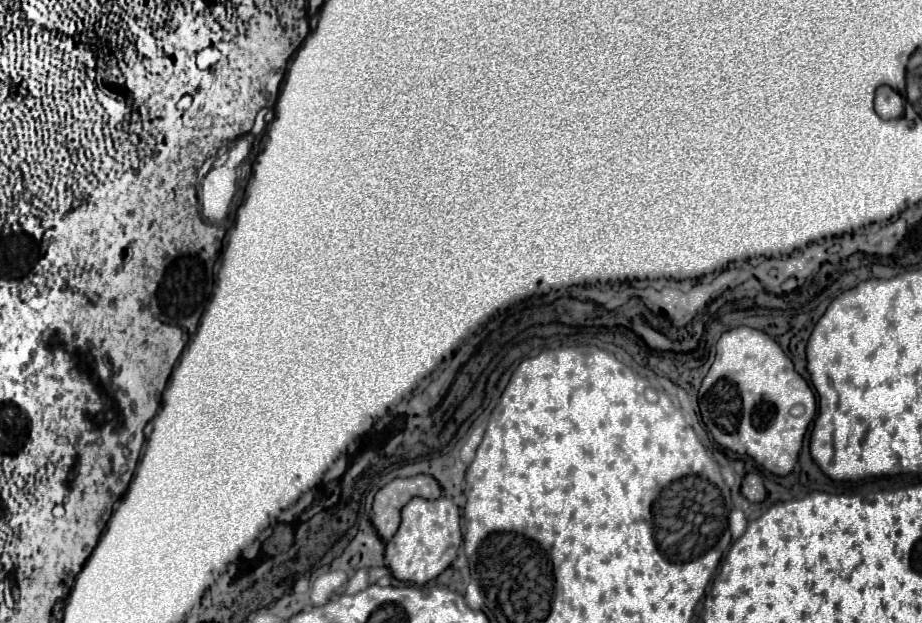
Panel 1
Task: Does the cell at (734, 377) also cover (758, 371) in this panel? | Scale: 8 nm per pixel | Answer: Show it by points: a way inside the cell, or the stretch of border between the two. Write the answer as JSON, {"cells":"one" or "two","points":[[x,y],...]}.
{"cells":"one","points":[[746,374]]}

